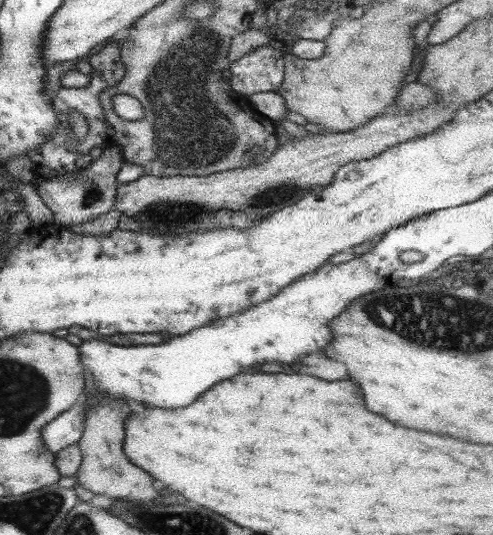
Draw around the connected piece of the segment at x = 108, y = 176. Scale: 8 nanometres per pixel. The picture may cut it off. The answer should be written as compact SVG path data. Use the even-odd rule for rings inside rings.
M110 144L103 149L96 160L91 160L86 168L47 179L37 177L31 185L44 206L52 213L54 223L74 227L113 209L115 190L118 185L115 176L123 163L120 149Z

